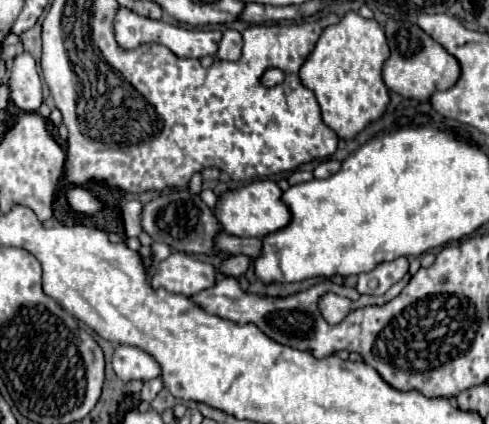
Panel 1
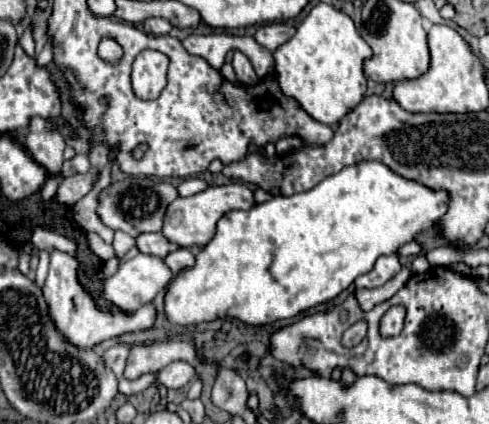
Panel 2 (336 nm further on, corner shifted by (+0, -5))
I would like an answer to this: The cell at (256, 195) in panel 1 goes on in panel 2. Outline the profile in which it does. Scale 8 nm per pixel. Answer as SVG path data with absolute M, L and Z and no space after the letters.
M229 183L229 185L221 185L221 187L207 187L205 191L201 191L197 195L177 197L171 203L167 209L161 233L169 241L179 243L181 247L203 247L205 243L209 243L209 239L213 239L217 221L221 219L223 213L233 211L233 209L249 209L249 207L255 207L255 197L253 197L253 191L245 183Z

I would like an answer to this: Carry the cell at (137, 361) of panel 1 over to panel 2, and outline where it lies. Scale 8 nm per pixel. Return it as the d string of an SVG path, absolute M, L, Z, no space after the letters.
M175 361L175 363L169 363L165 369L161 369L157 373L157 381L161 385L165 385L167 389L181 389L191 381L193 375L195 375L195 371L189 363Z

